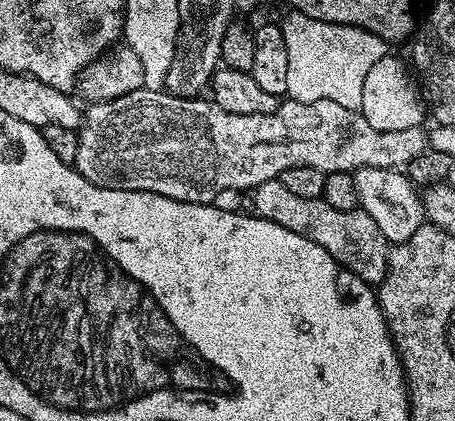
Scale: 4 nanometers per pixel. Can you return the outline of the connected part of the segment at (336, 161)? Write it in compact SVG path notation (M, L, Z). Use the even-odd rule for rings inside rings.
M144 87L137 91L129 91L129 95L121 95L117 99L108 101L96 101L86 106L82 114L82 124L77 130L77 155L73 162L75 169L89 183L106 189L124 189L125 191L145 191L153 195L165 195L169 199L177 199L185 203L197 203L198 205L209 205L215 200L215 196L226 189L238 189L250 191L257 188L261 183L273 181L289 167L313 167L322 173L354 173L356 169L365 167L381 167L382 169L399 169L410 165L417 155L428 148L427 133L422 128L406 129L405 131L377 131L377 127L369 124L358 109L341 107L341 103L333 103L329 99L317 99L313 103L301 103L290 99L280 100L272 113L261 115L233 115L229 111L221 111L214 101L210 99L196 99L194 97L176 97L174 93L168 93L163 89Z

